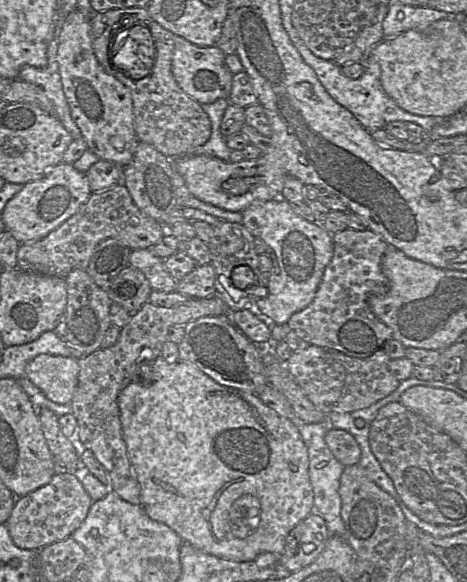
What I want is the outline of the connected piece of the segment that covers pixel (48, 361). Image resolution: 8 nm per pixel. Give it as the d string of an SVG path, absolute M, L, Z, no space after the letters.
M40 354L27 363L25 378L32 381L51 401L71 404L79 370L75 357Z

